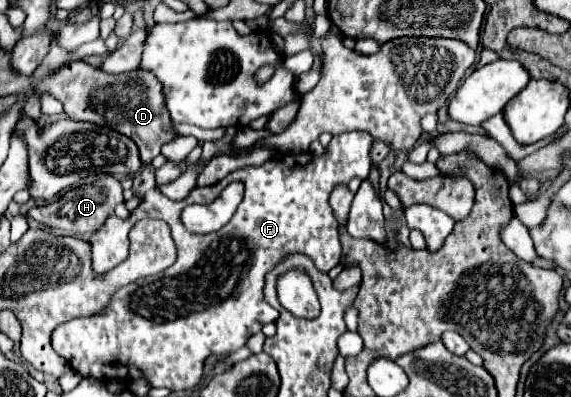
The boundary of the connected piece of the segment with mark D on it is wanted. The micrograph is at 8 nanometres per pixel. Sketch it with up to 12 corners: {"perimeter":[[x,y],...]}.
{"perimeter":[[85,61],[35,89],[133,139],[143,165],[177,137],[151,71]]}

